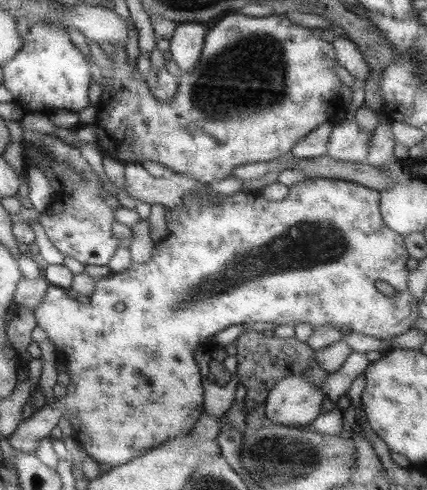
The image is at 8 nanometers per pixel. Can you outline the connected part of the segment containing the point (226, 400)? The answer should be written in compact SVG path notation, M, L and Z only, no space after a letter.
M232 374L230 382L226 386L220 386L214 379L202 379L204 390L204 412L212 414L218 420L228 412L234 405L237 386L239 384L238 374Z

